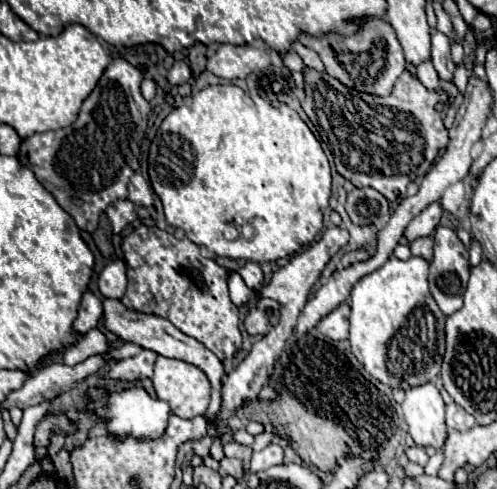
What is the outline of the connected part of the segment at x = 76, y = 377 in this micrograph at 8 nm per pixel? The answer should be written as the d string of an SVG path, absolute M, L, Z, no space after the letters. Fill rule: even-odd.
M102 353L92 355L86 361L76 363L72 367L68 367L62 359L60 361L56 359L52 365L36 369L28 377L28 381L24 381L24 385L20 389L10 391L6 395L6 399L2 401L2 407L4 409L12 409L12 407L26 409L30 405L50 401L50 399L74 389L86 377L98 373L98 369L104 365L106 365L106 359Z

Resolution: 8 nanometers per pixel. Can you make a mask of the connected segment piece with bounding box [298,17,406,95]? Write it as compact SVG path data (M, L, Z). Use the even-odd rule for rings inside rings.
M370 17L370 19L358 21L358 31L350 37L344 37L338 33L326 33L322 37L300 33L298 41L304 47L308 47L320 55L328 75L336 77L338 81L342 81L348 87L354 87L354 89L360 89L366 93L388 95L392 91L394 81L406 69L406 59L404 59L402 47L396 39L392 25L386 19Z

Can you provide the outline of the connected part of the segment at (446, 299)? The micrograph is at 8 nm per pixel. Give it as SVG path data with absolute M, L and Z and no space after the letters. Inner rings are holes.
M436 227L434 233L434 257L430 261L430 291L438 303L438 307L442 309L444 315L454 313L456 309L460 309L462 305L462 297L464 297L464 285L468 283L468 249L464 247L464 243L458 239L458 235L448 229L448 227Z

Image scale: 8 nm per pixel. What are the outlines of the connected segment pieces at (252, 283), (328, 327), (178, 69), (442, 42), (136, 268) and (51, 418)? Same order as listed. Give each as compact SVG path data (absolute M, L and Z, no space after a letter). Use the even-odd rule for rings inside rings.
M244 263L242 269L240 269L240 277L244 279L244 283L250 287L250 289L258 289L262 287L264 283L264 275L262 275L262 269L258 263Z
M344 303L344 305L336 307L332 313L328 313L328 315L320 321L318 331L324 333L324 335L328 335L328 337L334 339L334 341L348 339L348 327L350 327L348 317L350 317L350 307L348 307L348 303Z
M176 61L174 67L168 71L168 81L170 81L172 85L182 85L182 83L186 83L190 77L192 77L190 67L188 67L188 63L184 63L184 61Z
M440 31L432 33L432 63L434 63L434 69L438 71L440 79L452 81L452 73L454 73L456 65L450 59L450 39Z
M138 225L128 237L122 239L122 253L124 253L124 263L126 263L126 275L128 275L128 289L124 297L120 299L124 307L138 311L138 313L158 315L158 317L172 321L182 333L204 343L222 361L226 357L232 357L242 347L240 309L228 297L228 273L230 271L226 267L218 265L210 257L204 257L190 239L176 239L174 235L158 227L146 227L146 225Z
M46 415L38 427L36 427L36 435L34 435L34 445L36 447L46 447L48 441L50 441L50 435L56 433L58 429L64 429L64 431L70 431L70 429L76 429L74 423L70 423L64 415L56 417L56 415Z

